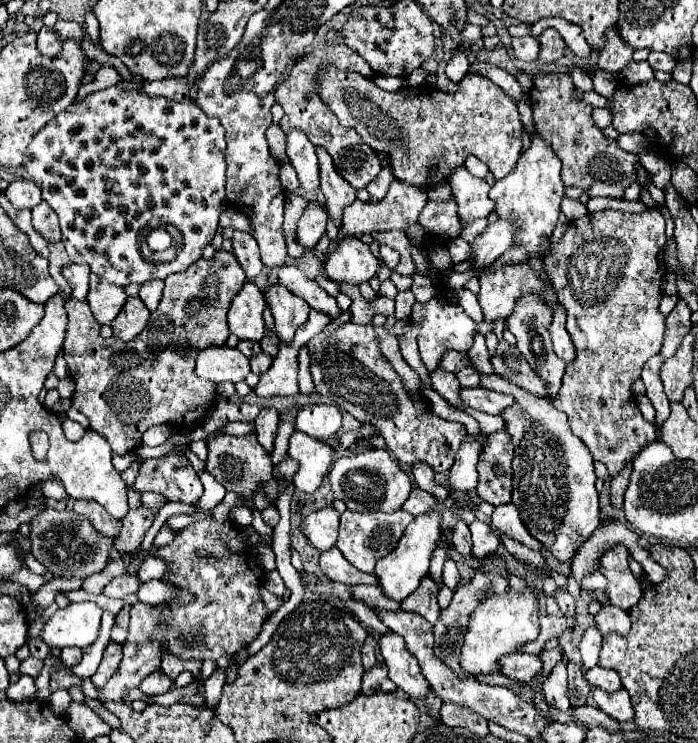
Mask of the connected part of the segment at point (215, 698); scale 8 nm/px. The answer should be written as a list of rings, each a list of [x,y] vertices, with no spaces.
[[[218,669],[206,681],[206,693],[204,693],[204,697],[206,697],[206,705],[208,705],[210,711],[216,711],[216,707],[220,703],[222,687],[224,687],[224,675],[226,675],[226,669]]]

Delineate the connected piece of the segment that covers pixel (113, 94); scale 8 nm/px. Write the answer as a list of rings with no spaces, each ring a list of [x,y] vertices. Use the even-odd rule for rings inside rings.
[[[108,87],[100,93],[88,95],[80,103],[70,105],[64,113],[60,113],[44,129],[40,129],[24,153],[24,167],[26,167],[28,175],[40,185],[42,199],[48,205],[52,205],[52,209],[58,213],[60,229],[62,229],[62,243],[68,251],[68,257],[74,263],[90,265],[90,271],[100,275],[108,283],[126,287],[130,283],[146,283],[150,279],[166,279],[172,273],[186,271],[196,259],[202,257],[204,247],[216,235],[220,213],[226,209],[224,149],[226,149],[224,127],[220,125],[220,121],[216,121],[216,117],[208,117],[194,101],[180,103],[180,101],[168,101],[166,97],[148,97],[146,93],[140,93],[140,91]]]

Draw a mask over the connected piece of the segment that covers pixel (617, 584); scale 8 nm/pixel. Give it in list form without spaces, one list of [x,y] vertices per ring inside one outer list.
[[[622,543],[608,549],[600,559],[600,573],[608,579],[606,595],[612,599],[612,605],[626,611],[640,599],[640,583],[634,579],[628,559],[630,553]]]

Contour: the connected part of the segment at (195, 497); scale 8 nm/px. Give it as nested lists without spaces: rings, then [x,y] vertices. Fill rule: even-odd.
[[[168,453],[158,459],[146,459],[134,481],[138,493],[154,491],[168,501],[182,501],[194,505],[202,497],[202,483],[192,469],[186,455]]]

